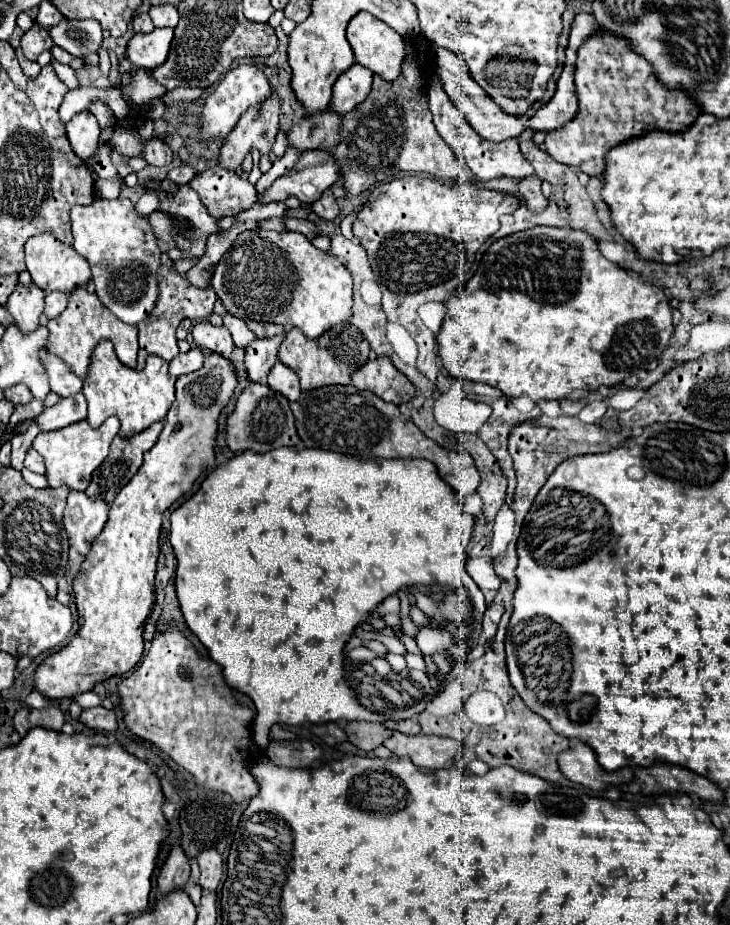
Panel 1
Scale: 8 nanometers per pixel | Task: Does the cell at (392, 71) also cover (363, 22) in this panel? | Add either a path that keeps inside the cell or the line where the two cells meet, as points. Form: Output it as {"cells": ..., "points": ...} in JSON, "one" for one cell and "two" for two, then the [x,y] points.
{"cells":"one","points":[[387,53]]}

